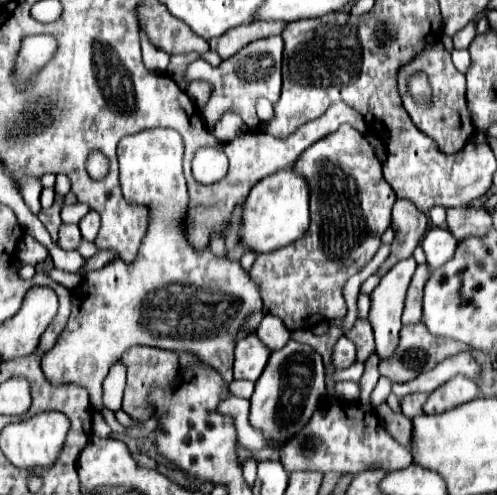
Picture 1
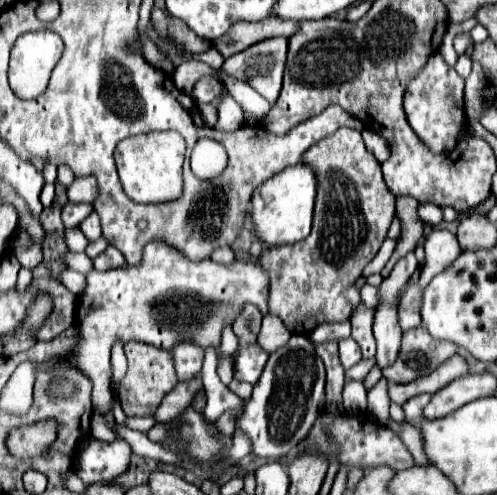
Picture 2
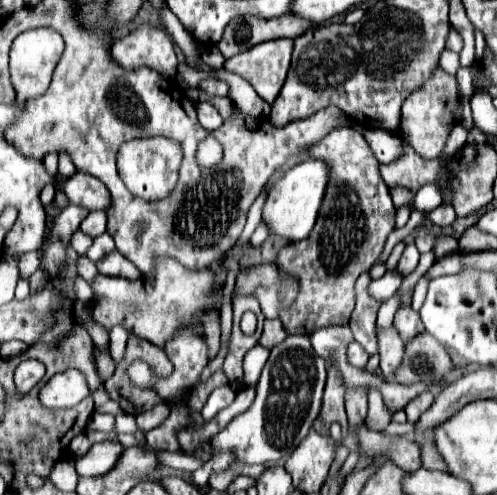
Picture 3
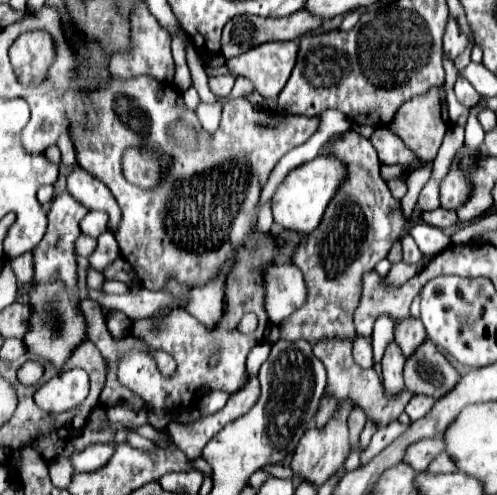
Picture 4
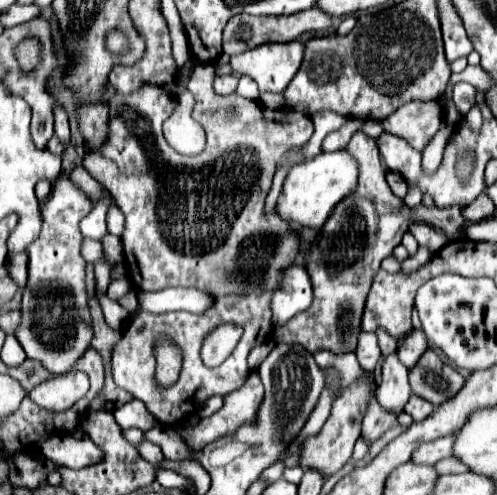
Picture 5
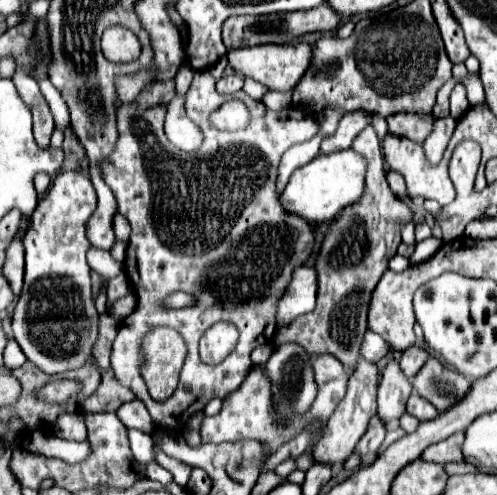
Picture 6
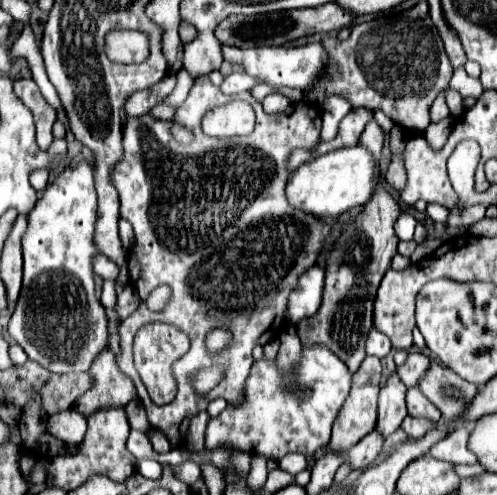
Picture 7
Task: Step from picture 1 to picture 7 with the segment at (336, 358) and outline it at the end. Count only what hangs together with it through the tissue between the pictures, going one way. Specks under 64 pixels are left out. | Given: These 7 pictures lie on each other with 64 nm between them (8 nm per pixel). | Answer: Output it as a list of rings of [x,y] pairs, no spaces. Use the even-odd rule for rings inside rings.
[[[372,330],[372,332],[368,334],[366,354],[376,356],[376,358],[384,358],[390,350],[392,350],[392,344],[390,344],[388,336],[384,336],[382,332],[376,332],[376,330]]]

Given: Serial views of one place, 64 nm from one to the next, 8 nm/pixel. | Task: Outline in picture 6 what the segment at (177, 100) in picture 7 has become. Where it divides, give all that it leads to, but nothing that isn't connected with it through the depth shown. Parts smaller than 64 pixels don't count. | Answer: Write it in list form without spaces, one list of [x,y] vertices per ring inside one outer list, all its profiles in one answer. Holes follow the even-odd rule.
[[[184,62],[184,64],[180,66],[178,74],[176,74],[176,94],[178,94],[178,96],[184,96],[184,94],[186,94],[188,86],[190,86],[190,82],[192,82],[192,74],[194,74],[192,66],[190,66],[188,62]]]

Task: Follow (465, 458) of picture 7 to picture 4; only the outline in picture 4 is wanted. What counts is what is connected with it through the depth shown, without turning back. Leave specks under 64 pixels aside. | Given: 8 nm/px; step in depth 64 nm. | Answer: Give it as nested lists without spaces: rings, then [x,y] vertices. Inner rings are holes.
[[[434,438],[434,440],[420,440],[416,444],[410,444],[406,448],[406,456],[404,462],[408,466],[412,466],[416,472],[424,472],[430,464],[430,460],[438,454],[444,452],[444,440],[442,438]]]

